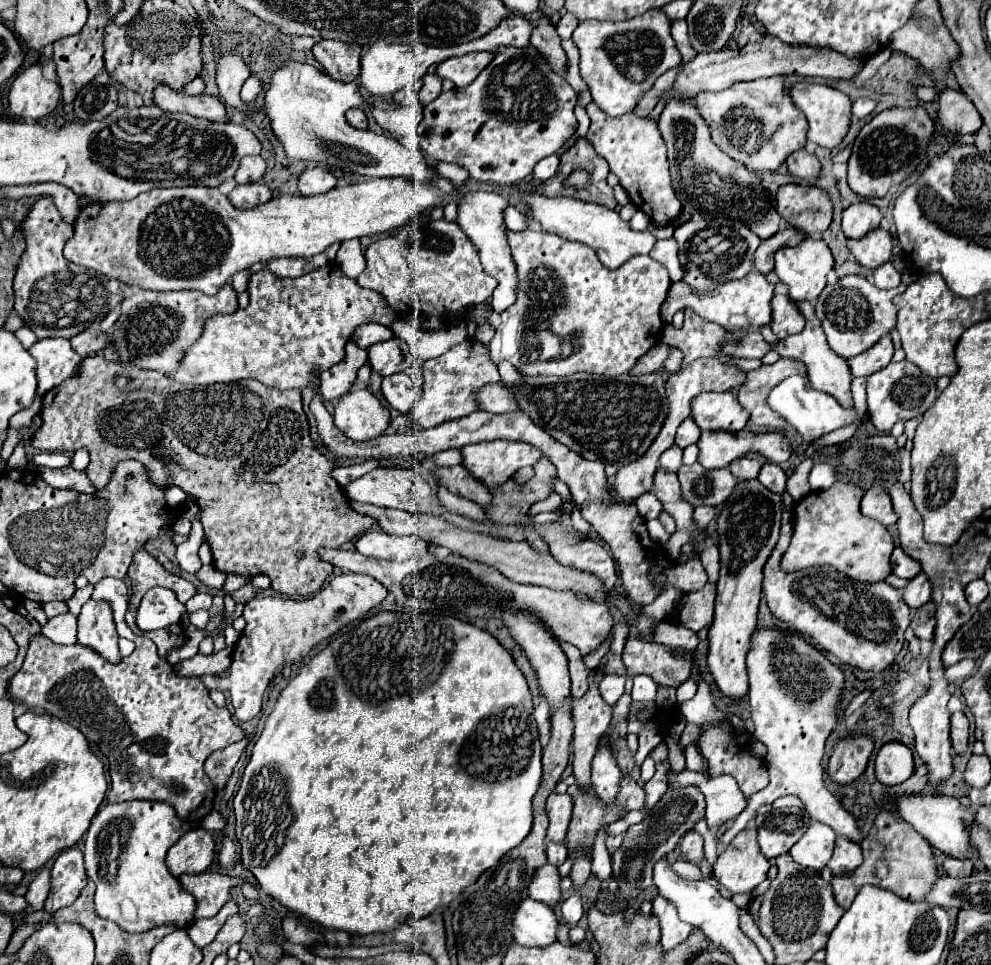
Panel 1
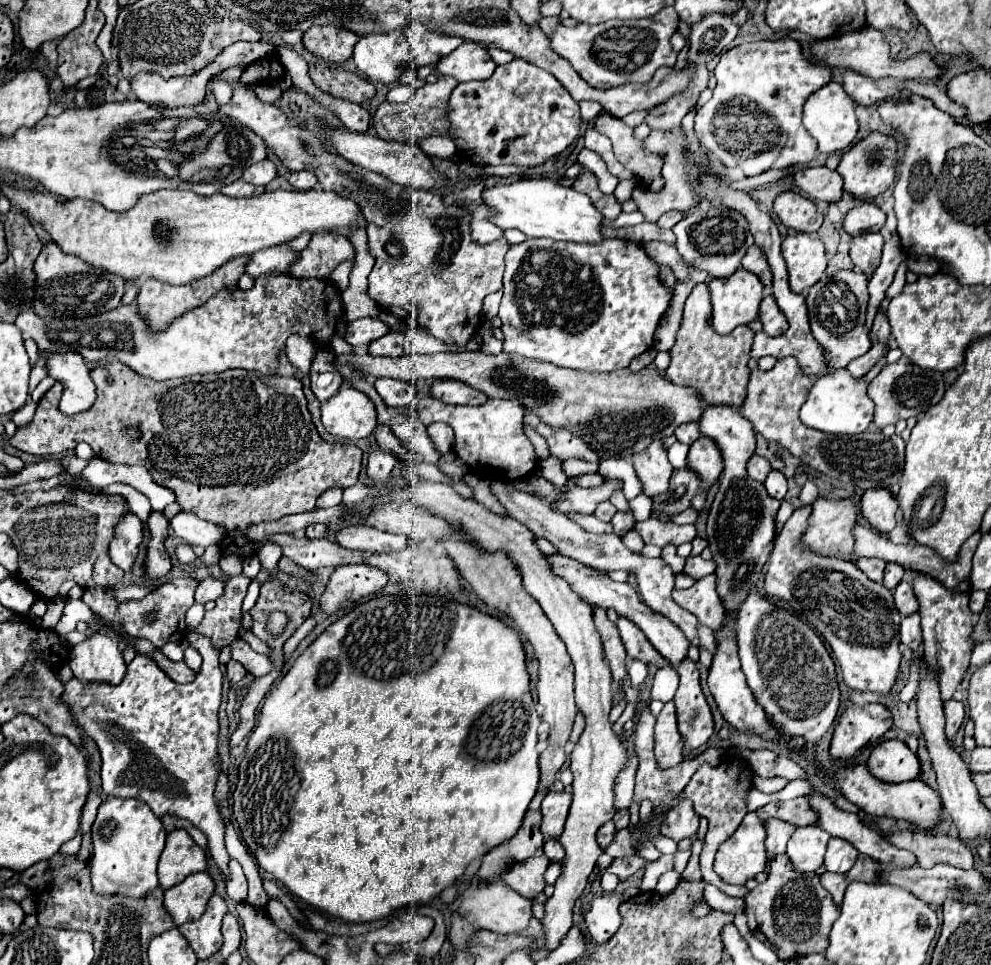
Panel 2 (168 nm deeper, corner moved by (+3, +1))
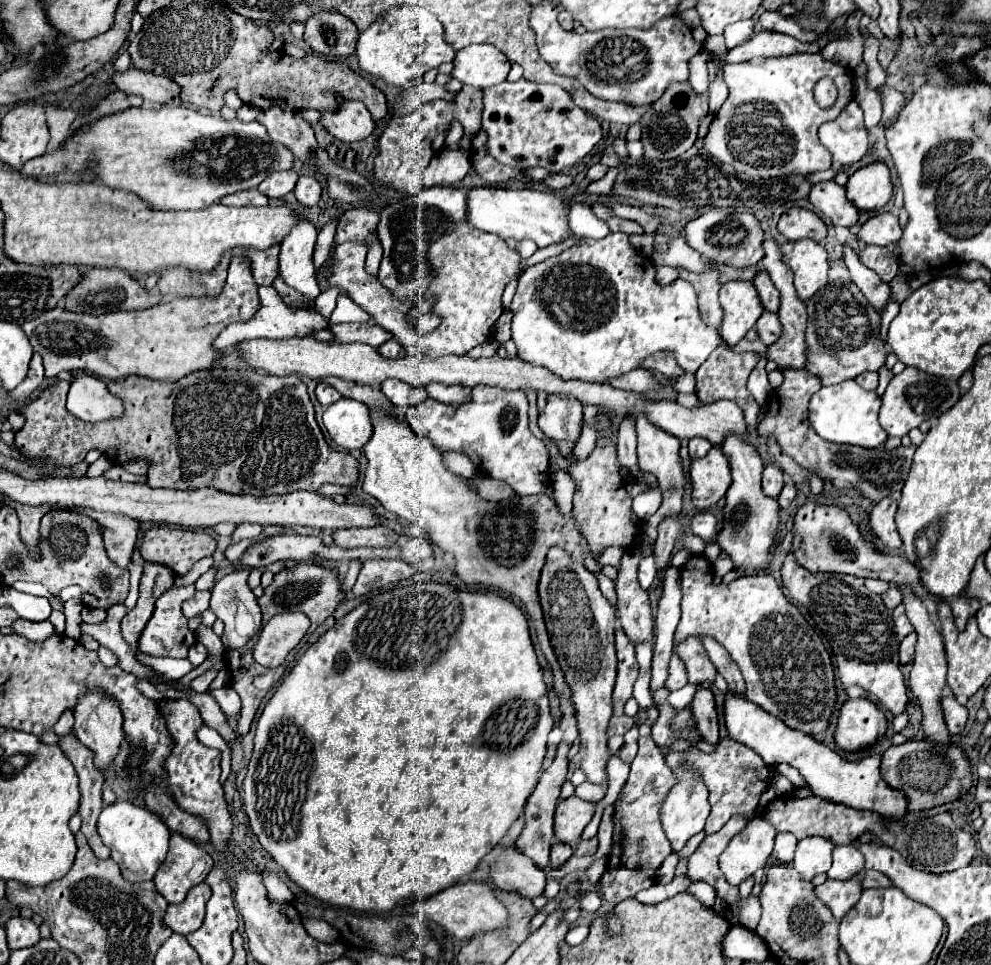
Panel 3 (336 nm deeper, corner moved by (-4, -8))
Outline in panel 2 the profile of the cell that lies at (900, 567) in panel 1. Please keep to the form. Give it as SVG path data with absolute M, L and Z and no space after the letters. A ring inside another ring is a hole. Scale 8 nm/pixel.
M886 564L884 582L882 582L882 584L884 584L888 590L894 590L894 588L900 584L902 576L904 576L904 568L902 568L902 566L898 566L898 564Z

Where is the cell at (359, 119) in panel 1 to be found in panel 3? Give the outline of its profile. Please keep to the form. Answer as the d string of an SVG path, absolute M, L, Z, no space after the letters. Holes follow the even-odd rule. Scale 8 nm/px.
M339 99L339 107L335 111L319 111L321 125L341 141L363 141L373 129L375 121L361 101L343 101Z

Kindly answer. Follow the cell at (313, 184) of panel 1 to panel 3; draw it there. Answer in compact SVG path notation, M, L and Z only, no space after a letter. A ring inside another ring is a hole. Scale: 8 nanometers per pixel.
M299 177L295 185L295 197L303 205L315 205L321 197L321 185L315 177Z

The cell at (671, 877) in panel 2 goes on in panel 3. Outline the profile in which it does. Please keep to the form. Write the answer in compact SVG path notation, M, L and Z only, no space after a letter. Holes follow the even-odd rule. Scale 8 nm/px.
M671 853L657 871L657 883L669 883L675 877L675 865L677 865L677 855Z

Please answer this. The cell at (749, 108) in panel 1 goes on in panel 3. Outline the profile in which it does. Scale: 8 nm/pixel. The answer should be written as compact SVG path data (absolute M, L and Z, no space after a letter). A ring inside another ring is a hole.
M795 53L787 57L755 57L743 63L727 63L723 67L723 79L729 87L729 97L715 113L715 119L703 137L703 147L721 163L733 165L737 171L749 177L779 177L779 175L807 175L815 171L825 171L831 167L831 155L821 147L817 139L817 129L821 123L835 119L841 109L853 99L853 73L847 67L825 61L821 55ZM829 77L839 89L837 101L823 109L813 99L813 87L819 79Z

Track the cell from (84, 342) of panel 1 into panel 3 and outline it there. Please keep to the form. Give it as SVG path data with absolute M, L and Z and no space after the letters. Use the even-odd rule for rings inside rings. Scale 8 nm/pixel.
M233 257L227 283L221 295L213 299L171 297L151 309L117 311L97 317L67 313L61 307L55 307L25 323L23 331L29 337L33 351L41 353L47 379L53 379L61 371L85 369L87 373L105 379L141 375L173 383L191 373L213 369L215 361L221 357L221 349L213 347L217 335L231 323L253 319L257 311L259 295L249 263L243 257Z

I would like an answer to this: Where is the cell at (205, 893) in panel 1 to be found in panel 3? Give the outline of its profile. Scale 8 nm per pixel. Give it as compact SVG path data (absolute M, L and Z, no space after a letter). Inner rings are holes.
M207 883L195 885L183 903L173 903L167 907L165 925L171 927L175 933L189 935L197 931L205 917L205 905L211 897L211 887Z

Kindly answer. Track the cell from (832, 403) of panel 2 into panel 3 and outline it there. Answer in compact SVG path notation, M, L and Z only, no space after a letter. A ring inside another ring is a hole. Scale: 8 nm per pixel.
M853 379L841 381L837 385L821 387L809 401L809 421L819 437L831 443L859 445L859 447L879 447L887 435L879 425L877 413L881 407L881 397L875 391L863 389Z

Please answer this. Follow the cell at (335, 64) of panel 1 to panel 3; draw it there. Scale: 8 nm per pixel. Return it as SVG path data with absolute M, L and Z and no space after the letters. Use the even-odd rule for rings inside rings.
M321 11L305 23L305 43L319 55L349 57L355 53L359 31L343 15Z

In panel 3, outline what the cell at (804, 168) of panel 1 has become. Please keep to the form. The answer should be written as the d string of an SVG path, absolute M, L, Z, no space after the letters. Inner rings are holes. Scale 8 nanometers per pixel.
M833 179L817 183L809 193L809 201L815 205L815 209L825 213L833 225L851 227L857 223L859 211L845 197L845 187L837 185Z

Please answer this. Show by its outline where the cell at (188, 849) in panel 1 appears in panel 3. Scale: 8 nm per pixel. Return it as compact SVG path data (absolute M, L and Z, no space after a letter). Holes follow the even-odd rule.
M173 833L167 859L153 877L153 883L167 903L181 903L191 887L205 881L211 867L213 859L201 845Z

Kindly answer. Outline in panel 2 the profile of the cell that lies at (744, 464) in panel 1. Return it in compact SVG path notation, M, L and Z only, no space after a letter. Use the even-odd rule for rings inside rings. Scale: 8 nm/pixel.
M754 454L750 458L750 462L748 462L748 476L754 478L754 480L758 480L758 482L764 482L770 470L772 470L770 462L766 458L762 458L762 456L756 456Z

